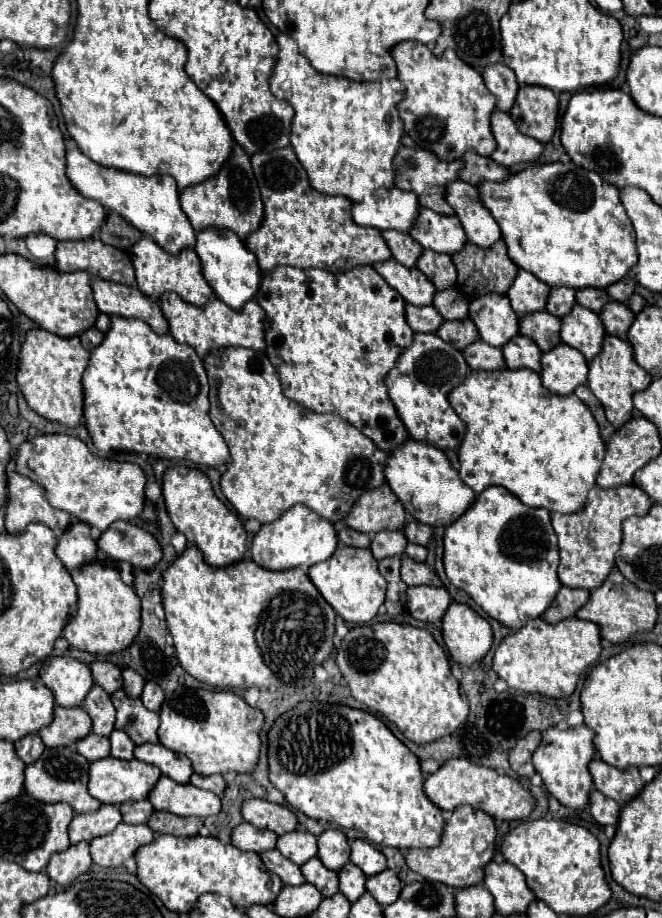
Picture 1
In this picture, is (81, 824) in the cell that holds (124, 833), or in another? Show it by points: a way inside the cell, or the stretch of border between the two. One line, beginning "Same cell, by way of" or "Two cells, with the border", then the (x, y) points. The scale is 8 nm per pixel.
Two cells, with the border (90, 843), (91, 840), (99, 836), (111, 834), (122, 821)

